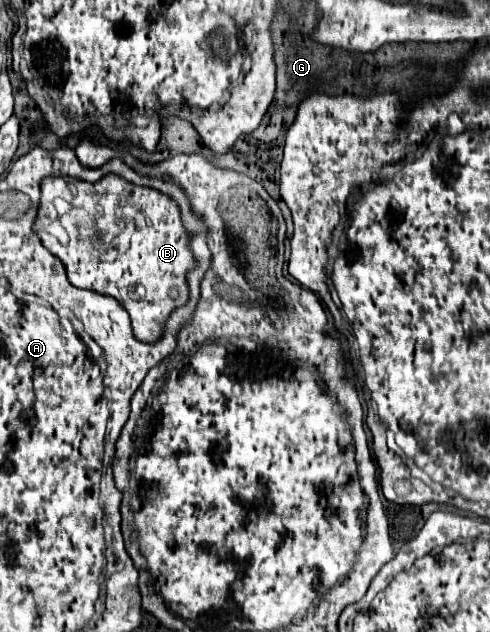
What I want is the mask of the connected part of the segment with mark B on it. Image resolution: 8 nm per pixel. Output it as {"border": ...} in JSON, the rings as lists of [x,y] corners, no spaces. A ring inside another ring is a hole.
{"border":[[[108,174],[104,176],[102,180],[98,180],[96,184],[90,184],[90,182],[84,182],[84,180],[78,180],[78,178],[72,178],[72,176],[48,176],[48,178],[42,178],[40,182],[40,206],[38,206],[38,216],[36,216],[36,222],[34,222],[34,232],[38,234],[40,242],[54,254],[60,258],[60,262],[64,264],[66,268],[66,274],[68,274],[68,280],[70,284],[78,286],[78,288],[86,288],[86,290],[94,290],[98,294],[104,294],[104,296],[112,296],[118,300],[118,304],[128,312],[130,320],[132,320],[132,328],[134,328],[134,338],[140,340],[140,342],[148,342],[148,344],[154,344],[162,338],[164,334],[164,322],[168,320],[168,316],[184,306],[190,298],[190,290],[188,290],[188,280],[186,280],[186,274],[196,266],[196,258],[190,250],[190,234],[188,230],[184,228],[182,224],[182,218],[180,218],[180,206],[166,194],[154,190],[154,188],[142,188],[142,186],[136,186],[136,184],[128,184],[126,180],[114,176],[114,174]],[[126,216],[132,216],[134,222],[136,222],[136,230],[130,238],[130,242],[126,246],[120,246],[116,244],[116,238],[120,234],[120,222],[126,218]]]}

